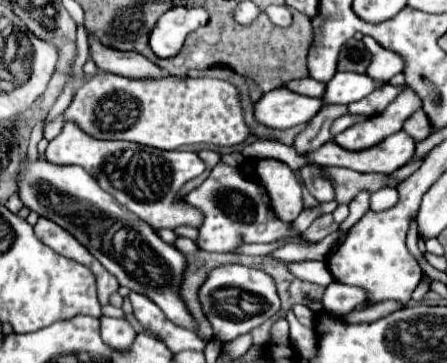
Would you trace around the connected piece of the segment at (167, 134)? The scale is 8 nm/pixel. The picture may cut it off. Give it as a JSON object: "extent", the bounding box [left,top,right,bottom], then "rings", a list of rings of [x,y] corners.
{"extent":[63,71,251,149],"rings":[[[99,71],[75,91],[63,121],[73,121],[95,139],[125,139],[155,149],[179,149],[197,143],[229,147],[251,135],[241,115],[239,91],[219,79],[163,77],[159,81],[135,81]]]}

